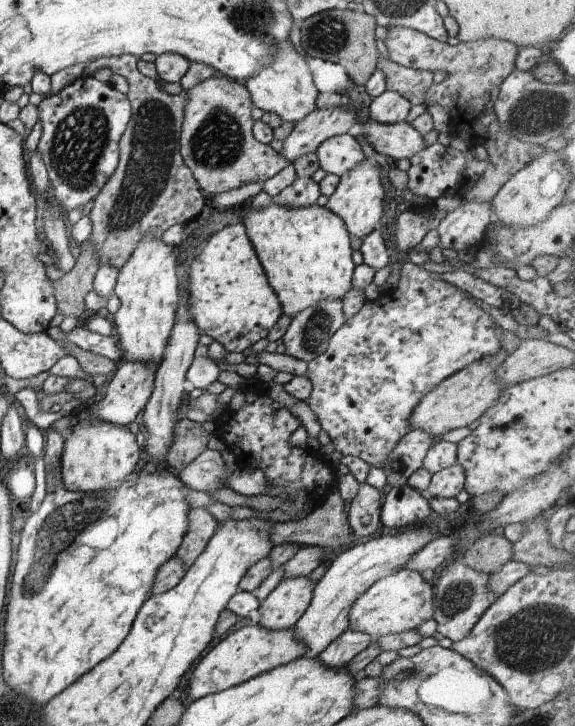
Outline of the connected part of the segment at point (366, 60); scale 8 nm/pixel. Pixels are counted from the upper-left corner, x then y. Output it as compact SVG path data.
M326 10L300 22L302 47L308 56L341 65L357 85L366 85L379 68L381 59L376 45L376 20L367 13L352 10Z

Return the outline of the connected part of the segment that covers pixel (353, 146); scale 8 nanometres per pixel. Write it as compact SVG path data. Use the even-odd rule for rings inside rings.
M350 134L335 135L317 150L319 166L332 175L342 177L365 160L362 146Z

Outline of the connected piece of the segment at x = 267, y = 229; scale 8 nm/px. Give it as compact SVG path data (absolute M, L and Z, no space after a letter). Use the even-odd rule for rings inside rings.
M273 199L269 206L259 210L246 204L242 212L242 222L284 315L294 319L296 314L321 301L343 300L353 288L352 277L356 265L352 261L353 250L347 227L336 214L329 212L325 207L292 209L280 207Z

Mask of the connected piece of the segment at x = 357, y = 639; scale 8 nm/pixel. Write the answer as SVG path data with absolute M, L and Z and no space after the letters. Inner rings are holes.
M349 628L335 642L332 642L317 658L327 668L333 670L344 669L354 656L363 652L371 639L363 633L349 630Z

